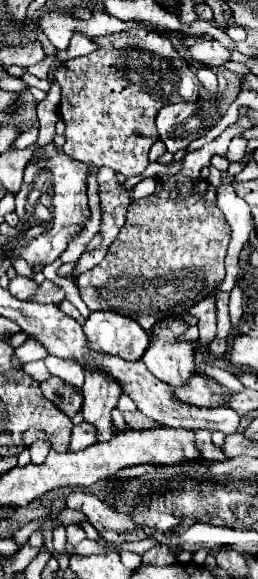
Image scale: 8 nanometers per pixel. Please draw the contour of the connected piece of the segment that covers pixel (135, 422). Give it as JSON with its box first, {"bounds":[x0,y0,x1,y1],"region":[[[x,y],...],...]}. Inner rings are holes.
{"bounds":[124,411,158,429],"region":[[[140,411],[136,413],[124,413],[124,419],[128,423],[128,427],[132,429],[150,429],[150,427],[158,427],[158,423],[154,419],[148,419],[146,415],[142,415]]]}

